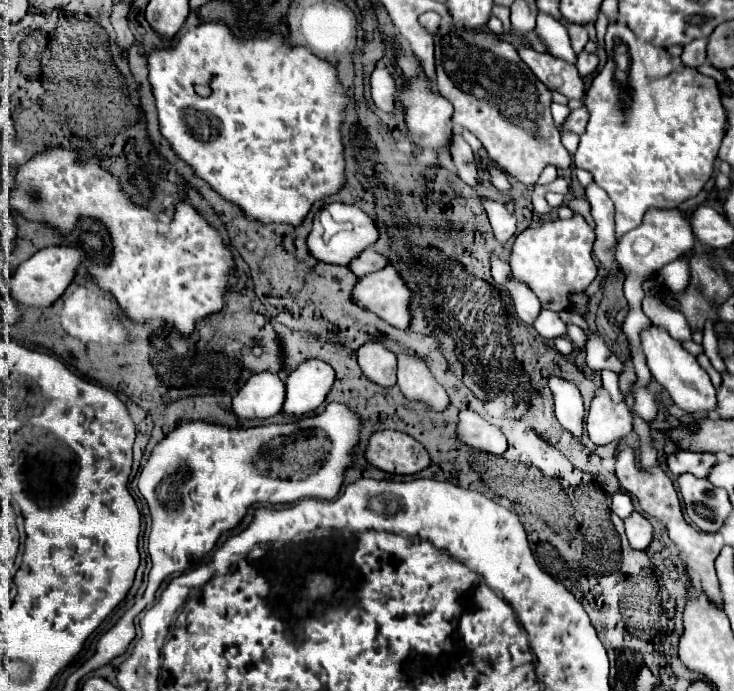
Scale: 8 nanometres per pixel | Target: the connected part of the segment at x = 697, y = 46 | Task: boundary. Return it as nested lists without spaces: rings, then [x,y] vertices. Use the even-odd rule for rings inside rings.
[[[706,38],[692,40],[690,44],[686,44],[680,60],[682,60],[686,66],[692,66],[692,68],[704,64],[704,60],[706,60]]]

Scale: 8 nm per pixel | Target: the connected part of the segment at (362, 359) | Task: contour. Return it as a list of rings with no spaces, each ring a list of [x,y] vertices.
[[[368,342],[358,348],[358,366],[366,380],[392,388],[396,384],[396,356],[382,348],[380,342]]]

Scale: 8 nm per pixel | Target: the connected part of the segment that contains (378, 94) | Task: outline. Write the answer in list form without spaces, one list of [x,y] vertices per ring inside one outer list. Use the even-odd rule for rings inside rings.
[[[384,66],[376,68],[370,76],[370,90],[372,90],[372,100],[382,112],[392,112],[394,110],[394,94],[396,94],[396,82],[390,70]]]

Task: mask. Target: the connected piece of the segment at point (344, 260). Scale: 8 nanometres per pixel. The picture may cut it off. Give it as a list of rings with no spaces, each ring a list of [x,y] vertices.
[[[352,204],[340,206],[342,223],[339,213],[339,218],[334,218],[338,223],[337,231],[328,244],[322,242],[322,236],[312,236],[312,232],[306,238],[308,254],[328,264],[348,264],[348,260],[352,260],[362,250],[372,246],[378,238],[378,230],[372,224],[372,218],[368,218],[359,207]]]

